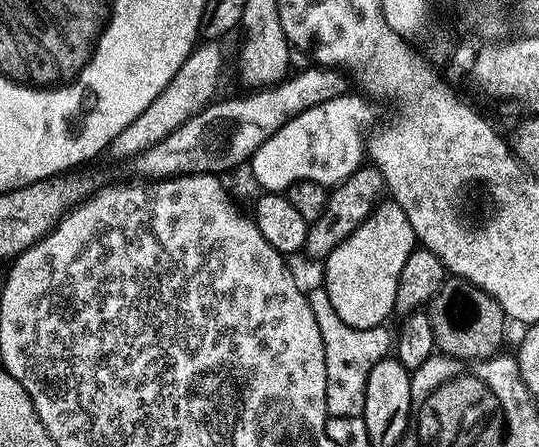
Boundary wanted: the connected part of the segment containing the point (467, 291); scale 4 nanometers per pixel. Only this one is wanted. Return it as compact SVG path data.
M448 277L429 303L433 336L438 349L449 358L478 360L500 353L505 315L491 294L478 290L463 278Z

